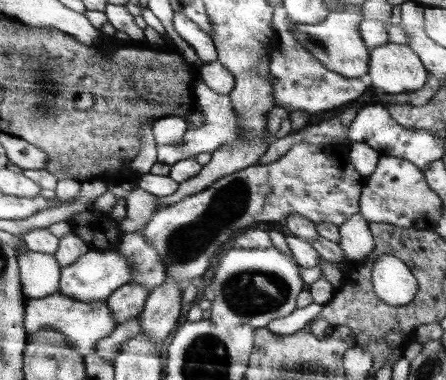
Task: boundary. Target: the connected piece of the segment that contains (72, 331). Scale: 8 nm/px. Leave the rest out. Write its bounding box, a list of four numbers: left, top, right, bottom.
[23,292,118,357]

